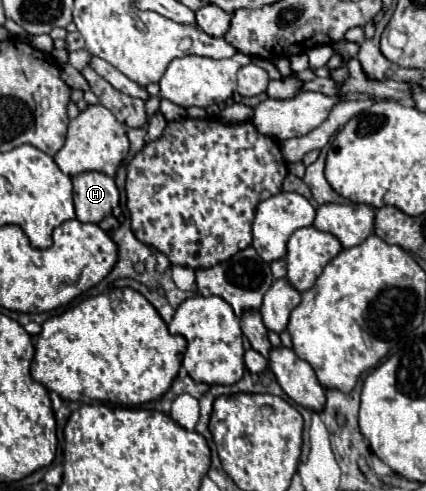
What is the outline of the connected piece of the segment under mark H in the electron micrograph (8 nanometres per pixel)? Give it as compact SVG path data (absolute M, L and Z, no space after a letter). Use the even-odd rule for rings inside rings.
M88 171L74 175L72 184L76 219L82 223L100 223L119 206L120 193L113 177Z

